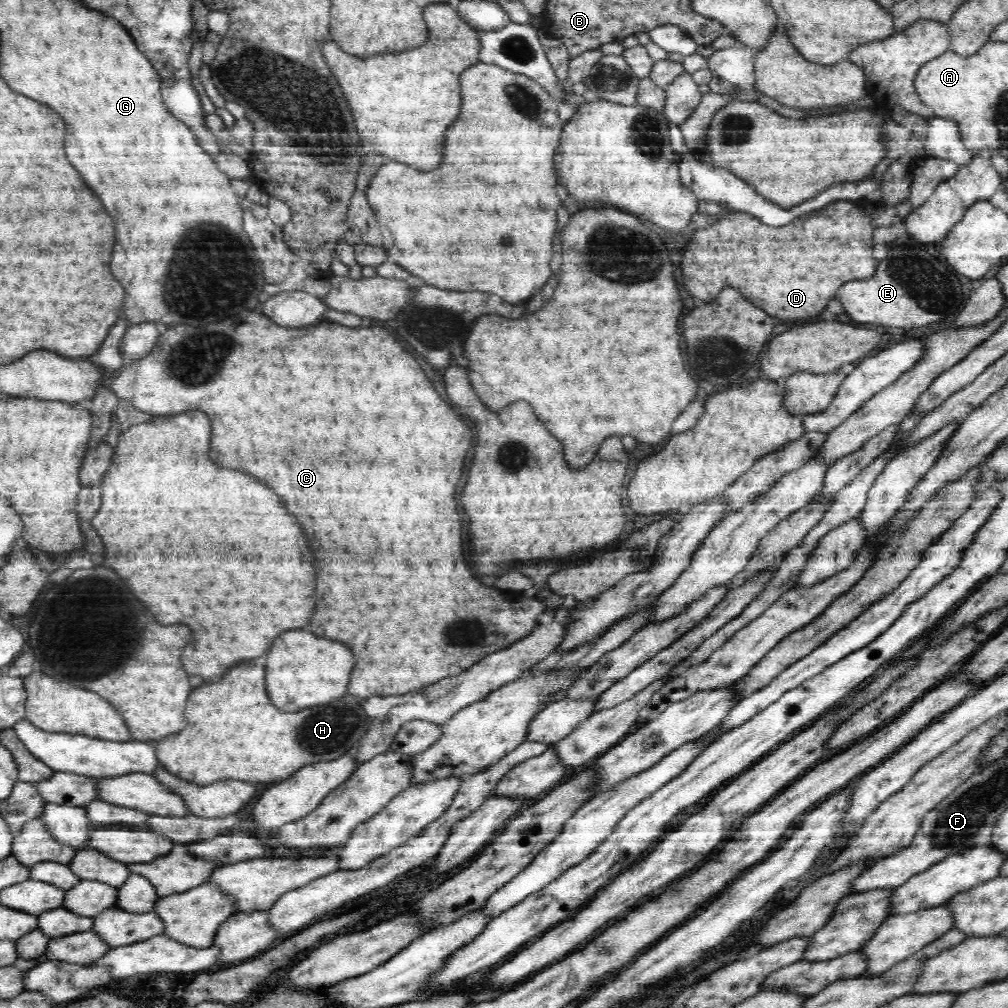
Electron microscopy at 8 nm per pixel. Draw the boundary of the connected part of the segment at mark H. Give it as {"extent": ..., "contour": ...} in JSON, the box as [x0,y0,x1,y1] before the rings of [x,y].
{"extent":[156,664,372,785],"contour":[[[238,664],[218,684],[196,688],[186,702],[188,726],[156,742],[160,766],[186,778],[208,785],[220,780],[269,781],[282,783],[304,765],[334,761],[364,739],[372,718],[368,718],[354,696],[332,700],[324,706],[302,712],[276,710],[266,694],[262,666]]]}

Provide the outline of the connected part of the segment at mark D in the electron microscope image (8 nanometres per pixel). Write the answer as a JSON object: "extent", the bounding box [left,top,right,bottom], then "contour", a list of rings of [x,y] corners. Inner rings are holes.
{"extent":[682,200,878,322],"contour":[[[850,200],[834,201],[818,209],[818,212],[810,212],[782,228],[766,226],[758,217],[748,212],[732,212],[726,218],[718,220],[714,226],[694,232],[690,244],[684,250],[686,256],[682,258],[684,284],[688,292],[700,300],[710,300],[710,296],[714,296],[714,292],[718,292],[722,284],[734,284],[734,288],[738,288],[742,296],[746,296],[752,304],[758,304],[758,308],[766,308],[770,316],[782,322],[814,320],[836,296],[838,288],[846,284],[846,280],[854,280],[854,276],[874,276],[874,268],[878,266],[878,262],[872,260],[873,230],[870,212]],[[826,240],[830,240],[828,250],[824,246]]]}

